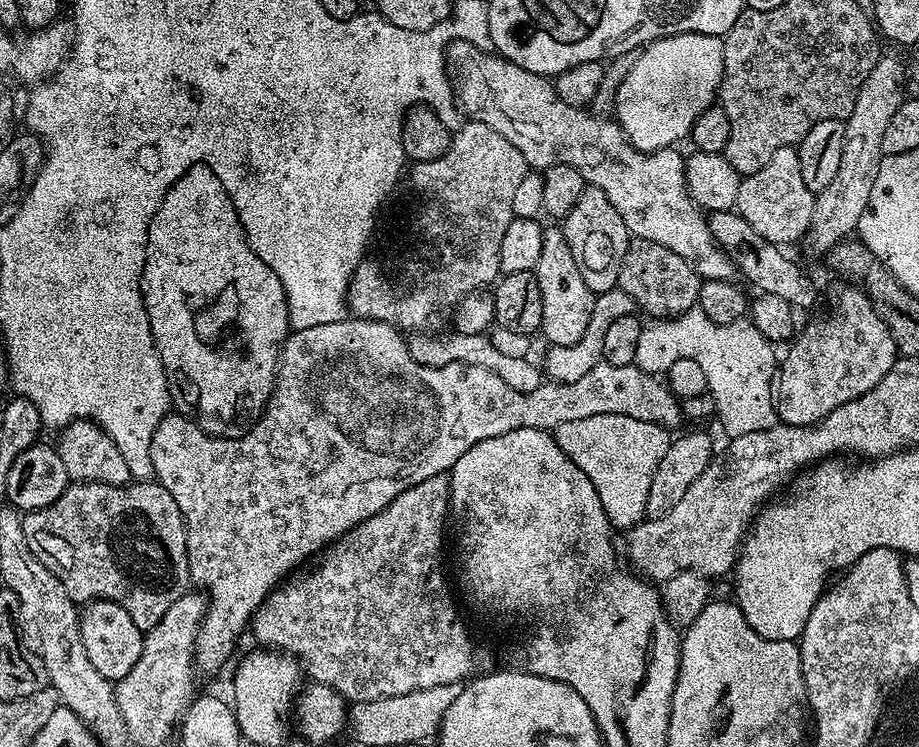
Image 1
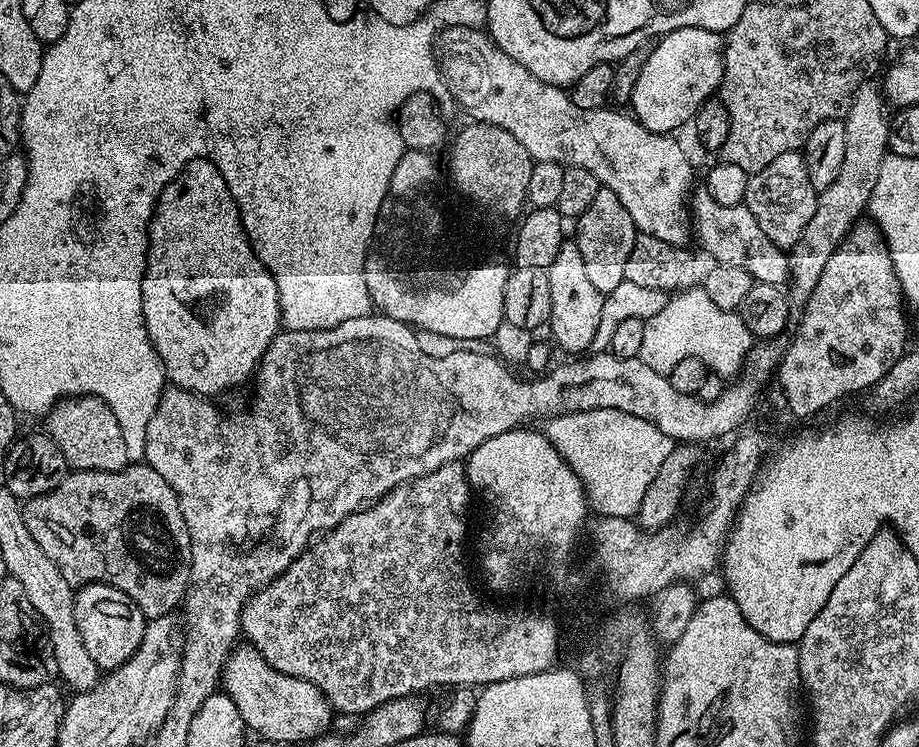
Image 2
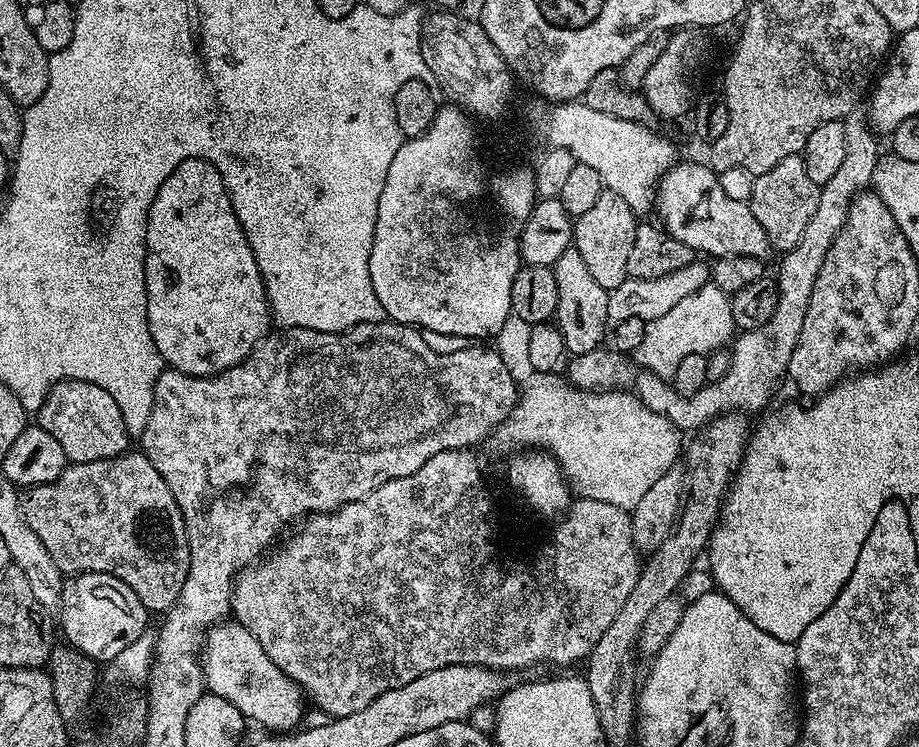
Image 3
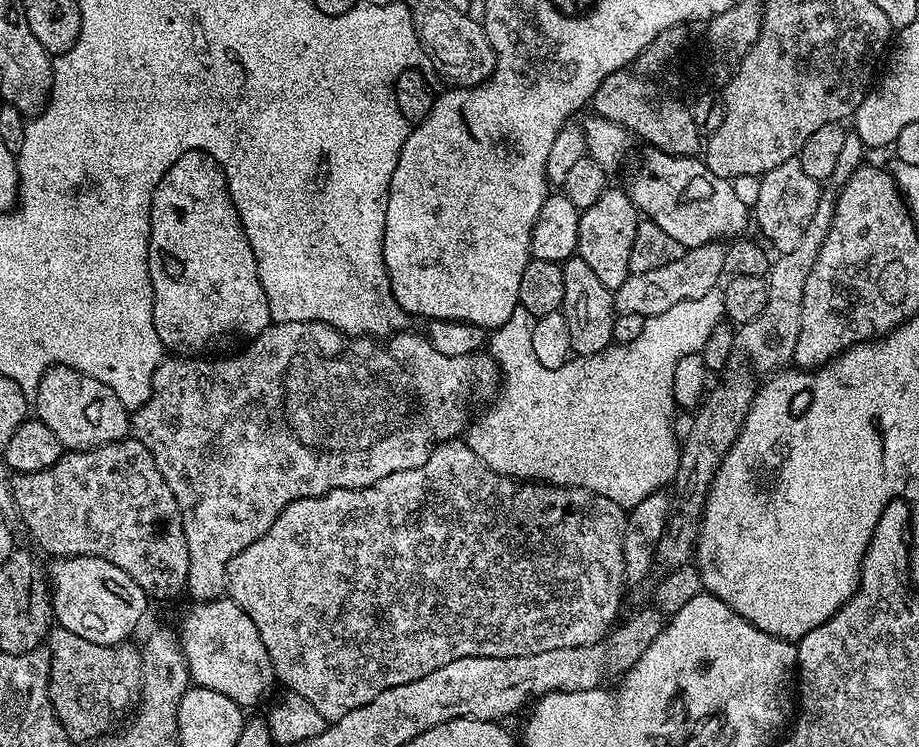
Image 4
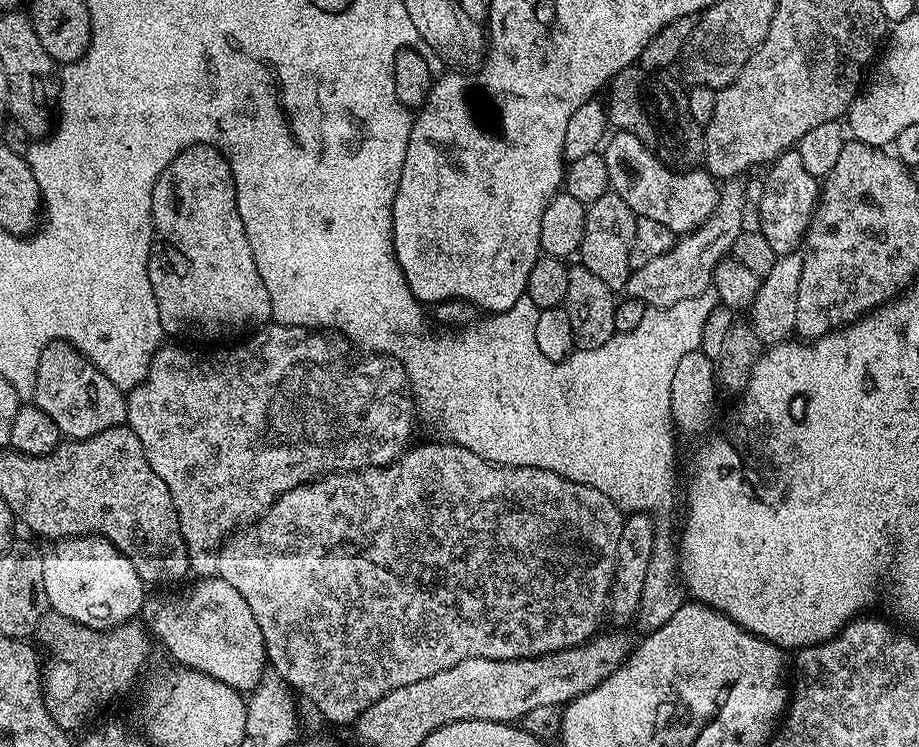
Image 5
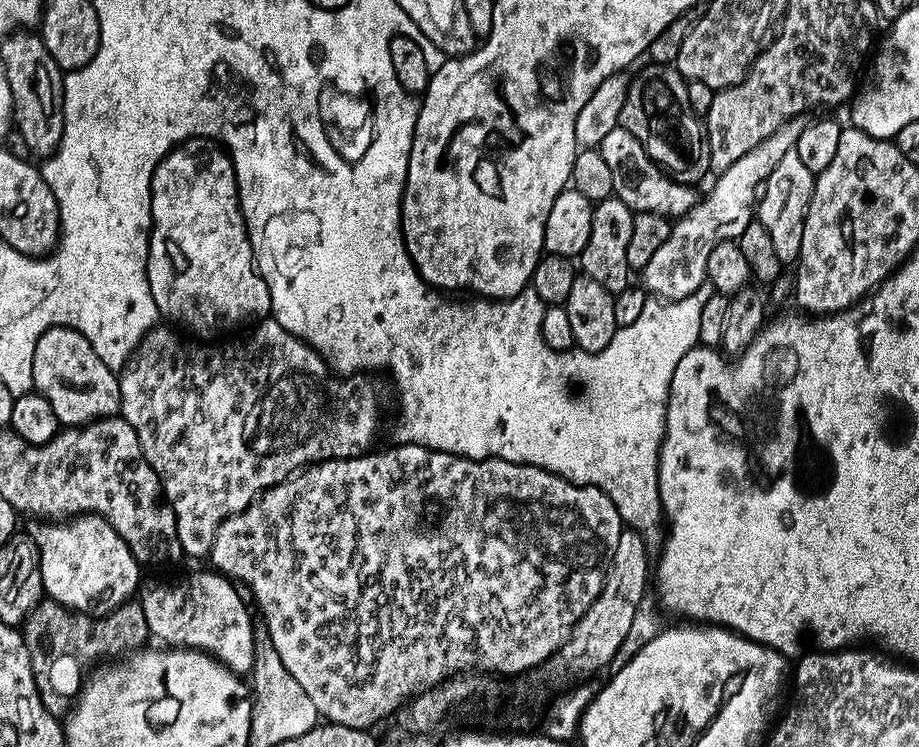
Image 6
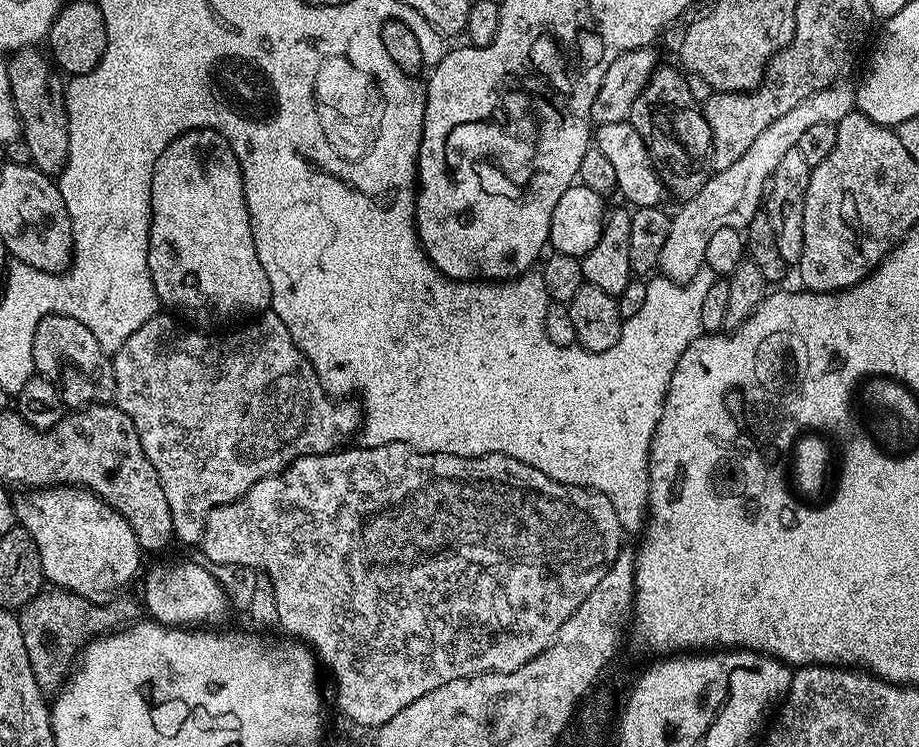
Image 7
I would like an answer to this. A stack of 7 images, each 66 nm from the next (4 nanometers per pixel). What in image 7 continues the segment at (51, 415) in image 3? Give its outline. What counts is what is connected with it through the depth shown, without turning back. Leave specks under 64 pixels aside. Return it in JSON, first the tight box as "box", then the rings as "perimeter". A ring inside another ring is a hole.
{"box":[32,314,116,410],"perimeter":[[[54,314],[38,322],[32,343],[32,367],[56,387],[60,401],[72,410],[109,403],[116,395],[112,356],[98,346],[98,338],[78,318]]]}

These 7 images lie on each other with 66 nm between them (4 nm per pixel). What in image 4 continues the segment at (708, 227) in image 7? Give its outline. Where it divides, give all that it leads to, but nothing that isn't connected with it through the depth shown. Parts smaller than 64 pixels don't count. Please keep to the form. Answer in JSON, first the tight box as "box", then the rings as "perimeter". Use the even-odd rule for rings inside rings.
{"box":[613,242,725,318],"perimeter":[[[720,242],[703,244],[685,250],[678,262],[658,266],[658,270],[646,270],[646,274],[629,273],[626,282],[613,293],[617,313],[642,314],[646,318],[657,316],[670,310],[670,306],[678,306],[678,302],[710,294],[710,290],[714,290],[721,283],[720,276],[725,275],[724,250],[725,245]]]}

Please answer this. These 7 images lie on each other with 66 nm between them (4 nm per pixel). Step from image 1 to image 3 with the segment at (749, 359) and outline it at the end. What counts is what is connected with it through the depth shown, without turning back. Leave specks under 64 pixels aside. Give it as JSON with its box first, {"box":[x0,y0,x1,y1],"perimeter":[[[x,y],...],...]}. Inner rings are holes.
{"box":[634,282,733,378],"perimeter":[[[710,282],[702,286],[702,290],[690,294],[690,298],[682,298],[682,302],[678,302],[678,306],[672,307],[667,314],[662,314],[662,318],[647,321],[646,338],[642,338],[642,346],[638,346],[634,360],[641,369],[653,372],[655,376],[671,378],[674,370],[678,370],[678,362],[682,358],[690,358],[690,354],[709,354],[724,343],[727,345],[733,336],[729,293]]]}

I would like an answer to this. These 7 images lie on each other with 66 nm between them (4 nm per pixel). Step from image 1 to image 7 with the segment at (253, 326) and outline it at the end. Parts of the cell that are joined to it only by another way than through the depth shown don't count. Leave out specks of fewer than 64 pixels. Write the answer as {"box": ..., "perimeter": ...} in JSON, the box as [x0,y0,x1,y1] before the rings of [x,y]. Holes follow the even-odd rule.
{"box":[148,128,271,330],"perimeter":[[[191,128],[181,136],[175,136],[166,150],[162,150],[152,175],[148,265],[157,301],[163,307],[165,304],[168,310],[181,308],[185,316],[183,319],[197,329],[216,330],[219,324],[228,324],[231,320],[243,321],[253,314],[263,314],[271,309],[270,278],[266,278],[266,270],[262,270],[262,262],[258,262],[242,170],[234,150],[222,134],[209,128]]]}

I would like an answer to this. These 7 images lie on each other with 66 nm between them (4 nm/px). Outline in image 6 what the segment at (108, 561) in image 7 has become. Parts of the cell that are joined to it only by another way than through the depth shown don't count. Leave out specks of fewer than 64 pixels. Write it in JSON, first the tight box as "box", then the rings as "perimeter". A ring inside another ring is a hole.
{"box":[30,514,142,618],"perimeter":[[[85,514],[63,522],[33,524],[36,525],[30,529],[30,535],[40,551],[40,573],[47,599],[74,612],[99,618],[121,608],[137,595],[142,565],[110,522],[100,516]]]}

